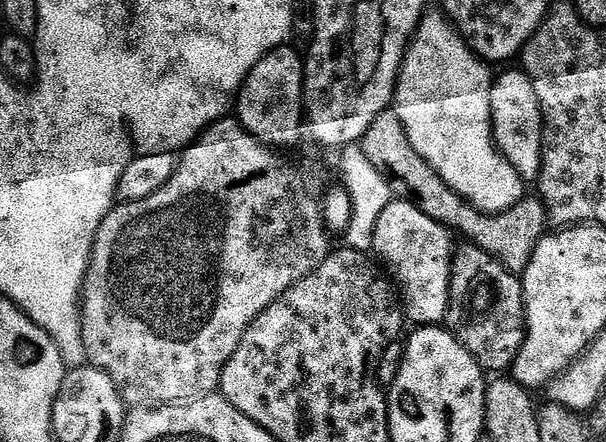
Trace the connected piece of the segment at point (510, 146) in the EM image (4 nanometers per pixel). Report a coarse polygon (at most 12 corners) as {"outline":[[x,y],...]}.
{"outline":[[526,71],[489,84],[495,147],[523,181],[542,163],[543,109]]}

